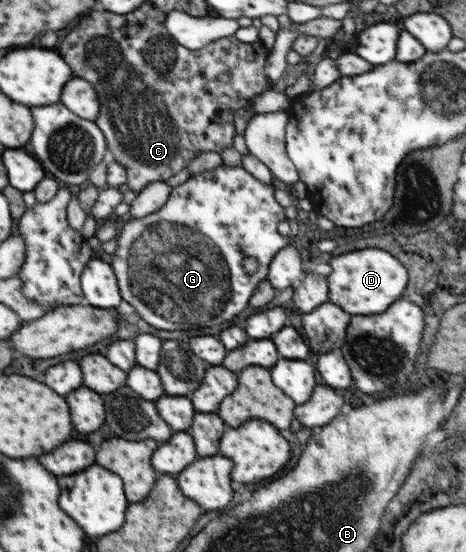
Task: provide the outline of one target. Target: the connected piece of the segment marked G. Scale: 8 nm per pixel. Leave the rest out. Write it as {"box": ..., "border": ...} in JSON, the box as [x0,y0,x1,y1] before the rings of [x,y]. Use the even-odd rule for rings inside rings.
{"box":[111,164,291,330],"border":[[[222,164],[220,167],[213,170],[205,170],[200,174],[193,175],[188,180],[177,187],[175,187],[171,195],[169,196],[167,203],[163,205],[159,211],[144,216],[141,219],[130,219],[125,217],[120,220],[120,229],[118,236],[116,237],[117,248],[115,252],[111,254],[111,266],[113,267],[115,276],[119,280],[119,290],[121,290],[121,296],[125,302],[129,302],[131,306],[135,306],[135,310],[139,312],[139,316],[143,320],[147,320],[147,324],[153,324],[155,328],[159,330],[195,330],[199,322],[199,326],[217,326],[217,324],[223,324],[231,318],[235,318],[237,314],[241,314],[253,292],[255,292],[257,284],[262,280],[265,280],[268,275],[268,268],[273,261],[275,254],[282,248],[291,244],[291,237],[283,236],[277,231],[277,227],[280,222],[286,220],[285,211],[283,206],[275,199],[275,189],[273,185],[265,184],[263,181],[257,180],[247,169],[242,166],[239,167],[226,167]],[[251,257],[258,262],[257,271],[250,274],[245,271],[243,267],[243,258]],[[165,316],[199,316],[199,318],[165,318]]]}

